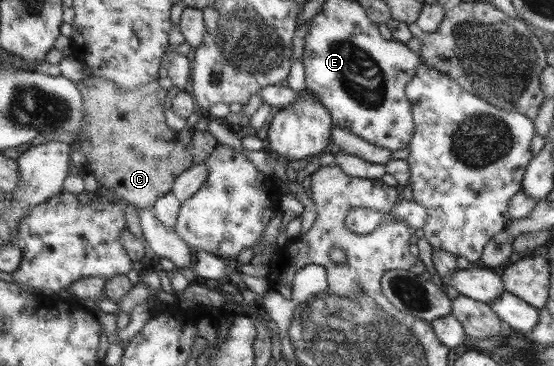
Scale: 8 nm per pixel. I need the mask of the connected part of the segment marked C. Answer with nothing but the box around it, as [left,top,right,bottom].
[78,75,220,209]

